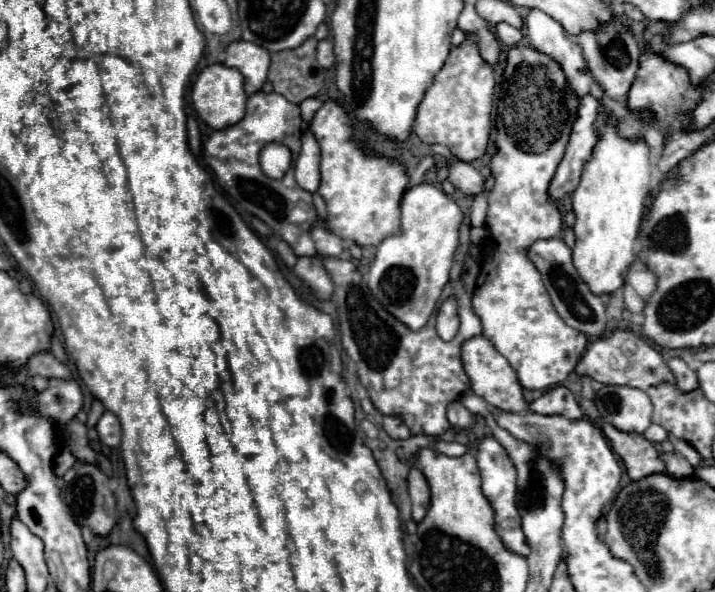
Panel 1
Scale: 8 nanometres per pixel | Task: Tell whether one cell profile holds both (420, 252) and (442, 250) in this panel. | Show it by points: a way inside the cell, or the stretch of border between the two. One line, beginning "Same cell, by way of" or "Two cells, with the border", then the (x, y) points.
Same cell, by way of (431, 253)

